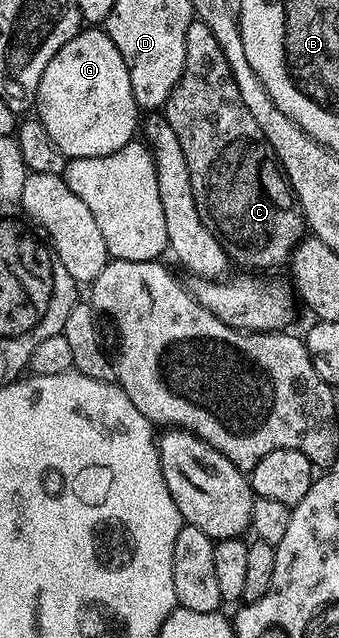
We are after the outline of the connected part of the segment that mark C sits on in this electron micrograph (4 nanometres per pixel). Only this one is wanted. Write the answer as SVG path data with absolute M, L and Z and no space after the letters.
M193 20L186 31L186 63L184 74L162 106L162 116L174 127L182 155L186 155L186 167L190 167L190 187L194 191L194 203L210 231L220 240L220 246L228 252L233 262L253 265L256 271L272 271L275 265L289 260L296 244L306 236L306 222L300 203L292 192L280 161L274 155L266 135L254 123L254 115L246 111L242 95L238 95L238 83L234 83L230 63L214 39L214 31L206 23Z

